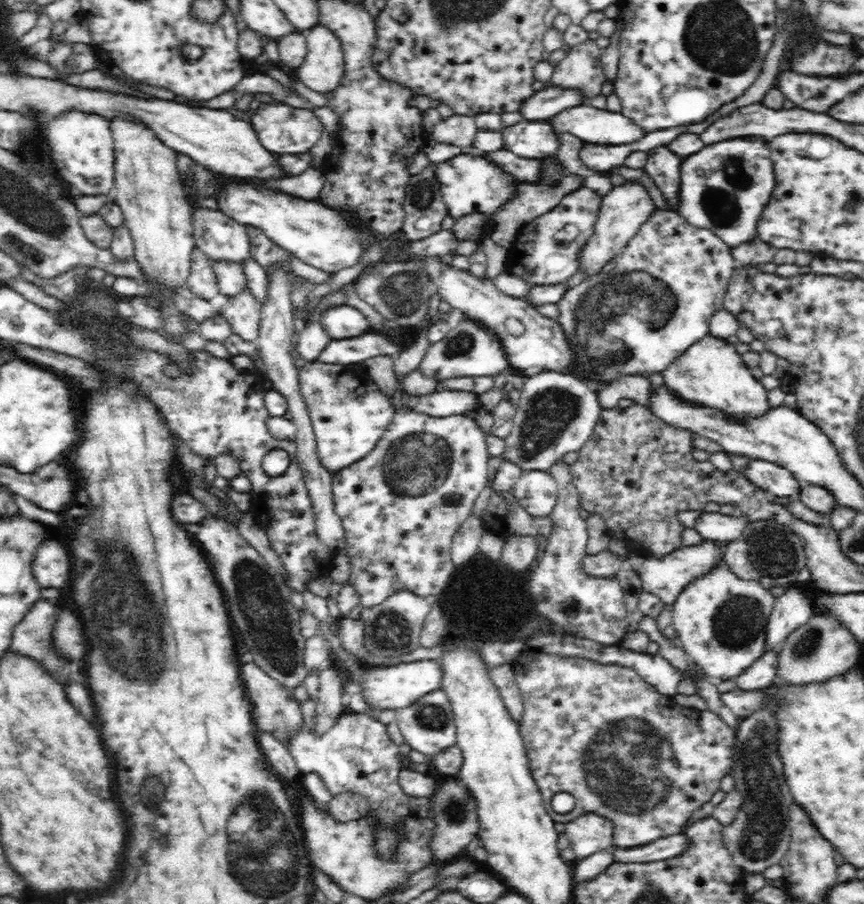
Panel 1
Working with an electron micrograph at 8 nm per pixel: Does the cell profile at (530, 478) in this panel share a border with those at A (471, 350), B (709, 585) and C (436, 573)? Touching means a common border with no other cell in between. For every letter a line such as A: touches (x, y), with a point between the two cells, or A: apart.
A: apart
B: apart
C: apart

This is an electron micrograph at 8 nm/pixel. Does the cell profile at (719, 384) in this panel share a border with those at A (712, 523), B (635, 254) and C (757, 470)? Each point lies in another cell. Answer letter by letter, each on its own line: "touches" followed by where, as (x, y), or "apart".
A: apart
B: touches (684, 350)
C: apart

